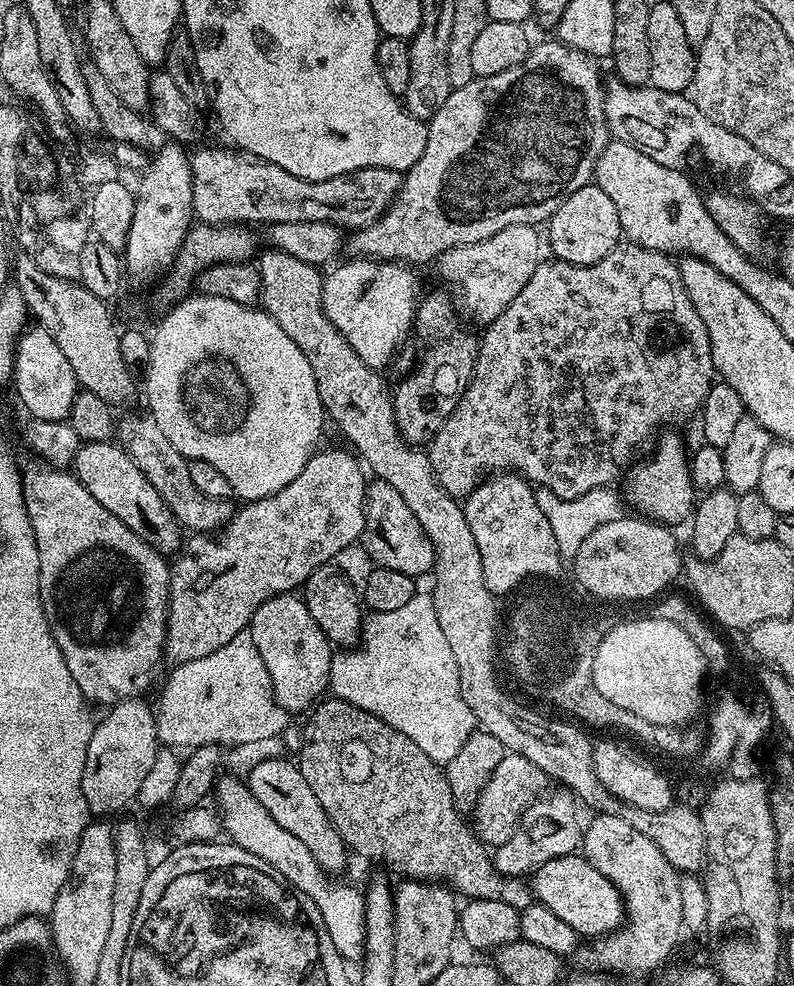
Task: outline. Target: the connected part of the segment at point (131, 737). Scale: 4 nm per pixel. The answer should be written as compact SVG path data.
M120 700L111 705L104 721L97 723L90 734L90 746L86 746L86 766L82 770L82 794L86 798L89 813L96 818L112 818L119 808L135 801L139 787L150 774L158 751L156 729L153 721L140 720L137 701Z

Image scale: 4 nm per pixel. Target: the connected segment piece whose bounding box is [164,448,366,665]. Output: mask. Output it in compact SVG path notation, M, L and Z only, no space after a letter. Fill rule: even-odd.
M328 448L313 452L312 456L306 462L306 466L302 470L302 474L298 474L298 478L294 478L294 482L290 482L290 486L286 486L282 490L278 490L278 494L267 496L261 500L253 500L245 503L244 508L237 507L228 523L219 529L215 534L192 534L183 541L182 547L179 549L178 555L170 564L170 582L168 583L168 639L164 642L164 654L173 665L185 664L186 662L194 662L194 658L206 658L206 654L214 654L214 650L218 650L222 646L226 646L226 642L230 642L230 638L234 638L234 634L245 631L249 627L251 619L254 618L254 612L258 610L258 606L272 599L275 596L284 593L295 593L307 580L310 574L314 574L314 570L318 570L324 564L335 561L339 552L344 552L352 543L359 541L366 527L364 522L364 494L366 491L365 469L362 467L361 461L357 459L351 451L343 452L340 448Z

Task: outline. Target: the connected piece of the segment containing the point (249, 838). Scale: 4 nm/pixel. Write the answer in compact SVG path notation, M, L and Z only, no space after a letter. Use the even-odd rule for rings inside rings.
M221 779L214 788L214 800L220 803L220 812L224 815L224 828L228 831L227 839L237 844L242 850L262 858L282 878L286 878L302 894L306 894L318 906L322 914L322 922L326 922L326 930L330 934L330 942L338 950L338 954L344 957L345 961L359 961L364 955L364 892L356 889L352 884L339 884L339 879L333 878L329 873L324 872L318 866L318 862L310 850L290 830L282 830L274 818L258 802L258 798L252 796L247 783L240 780Z

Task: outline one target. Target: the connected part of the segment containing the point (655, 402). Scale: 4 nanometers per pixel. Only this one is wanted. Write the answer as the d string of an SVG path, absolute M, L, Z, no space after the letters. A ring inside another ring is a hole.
M631 242L616 244L614 250L606 254L606 258L586 266L567 264L555 258L541 259L534 274L530 274L530 282L518 290L518 298L514 298L514 302L510 302L510 306L506 306L506 310L502 310L502 314L498 314L485 328L488 329L484 336L482 332L478 340L476 365L468 389L460 395L455 410L444 420L443 426L437 430L426 448L428 461L442 490L457 498L467 497L476 487L482 476L480 471L492 474L497 470L511 470L523 476L529 484L550 490L563 500L573 500L595 488L615 485L615 480L617 483L625 469L637 459L636 451L661 431L660 424L672 422L674 424L671 425L676 426L679 420L687 416L695 417L699 413L716 376L710 350L710 334L702 318L698 318L698 310L694 310L694 302L690 302L682 286L677 261L671 255Z

